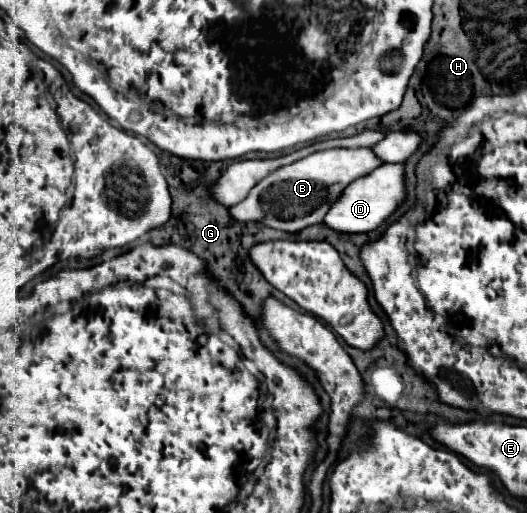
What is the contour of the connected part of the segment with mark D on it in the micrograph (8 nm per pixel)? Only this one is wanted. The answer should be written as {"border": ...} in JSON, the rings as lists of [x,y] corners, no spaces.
{"border":[[[402,162],[396,164],[382,164],[374,172],[354,180],[350,188],[338,198],[338,204],[330,208],[326,214],[324,222],[328,228],[338,230],[338,232],[372,232],[380,224],[384,224],[396,210],[398,206],[406,200],[406,182],[404,182],[406,166]]]}

